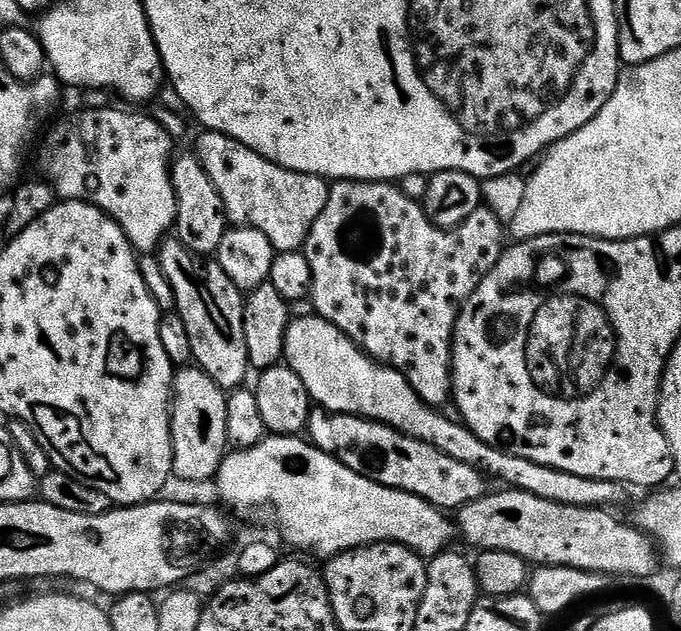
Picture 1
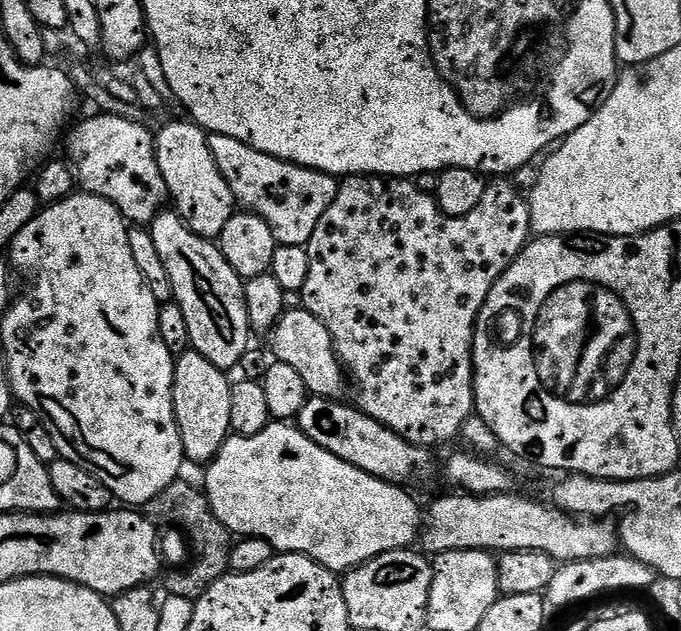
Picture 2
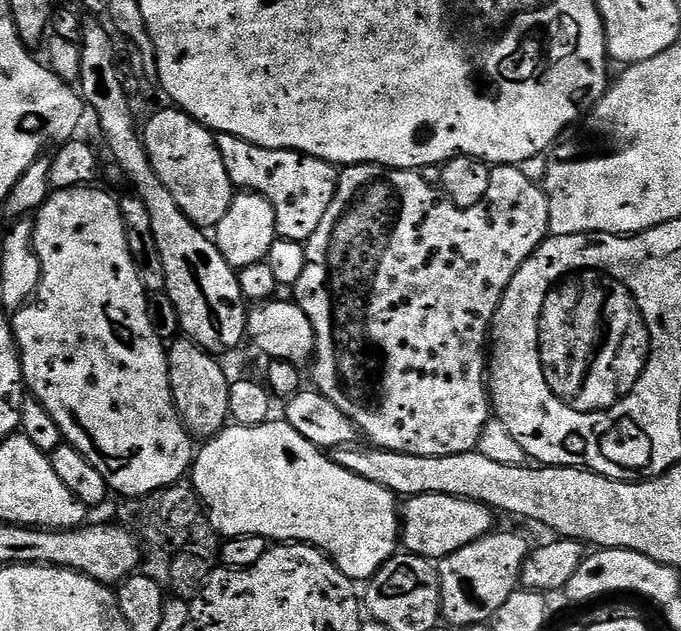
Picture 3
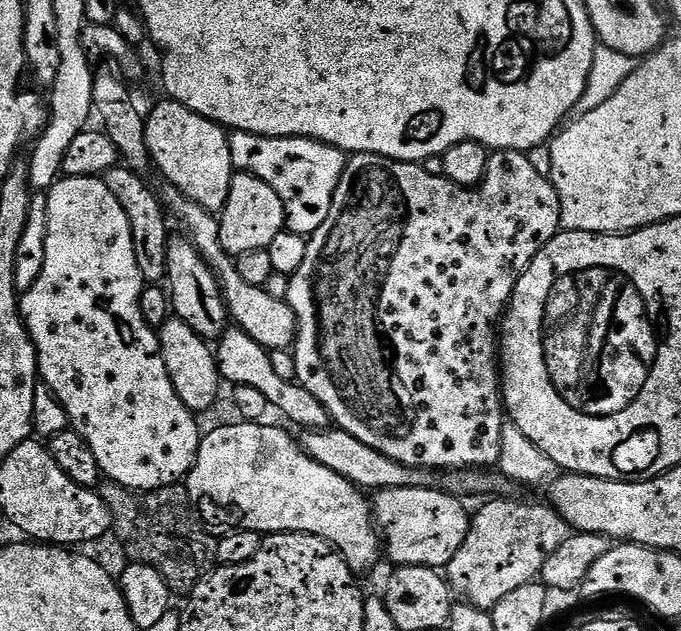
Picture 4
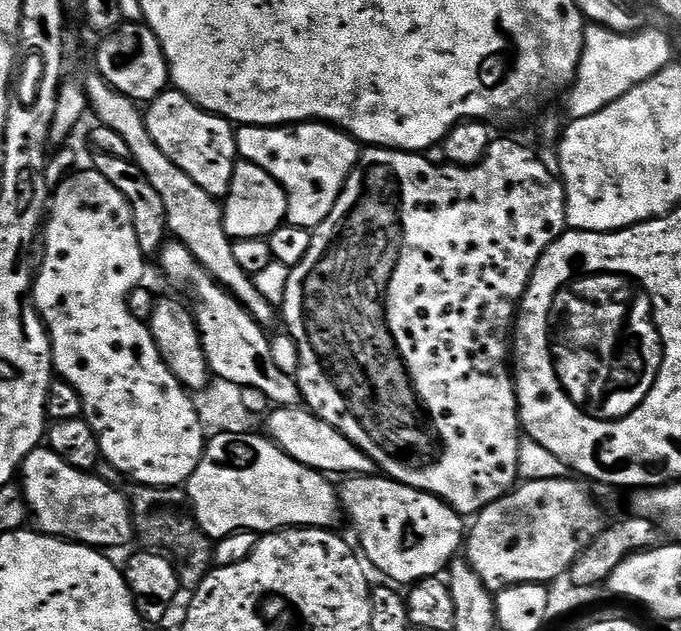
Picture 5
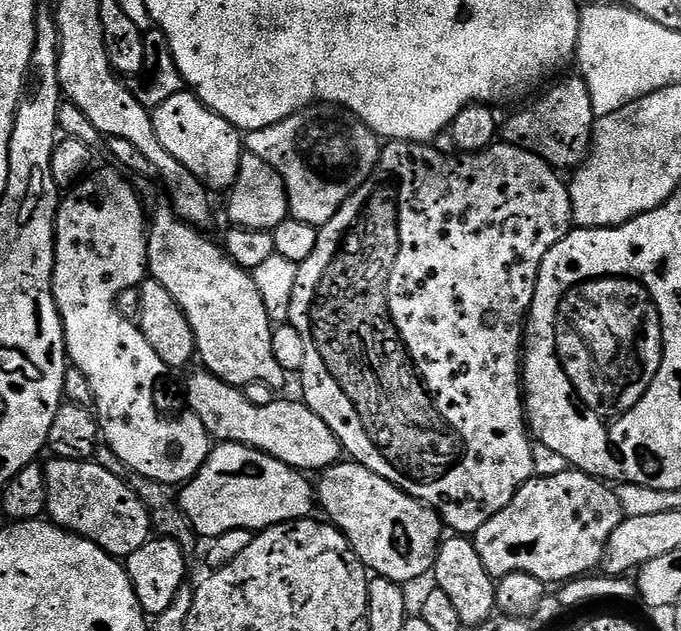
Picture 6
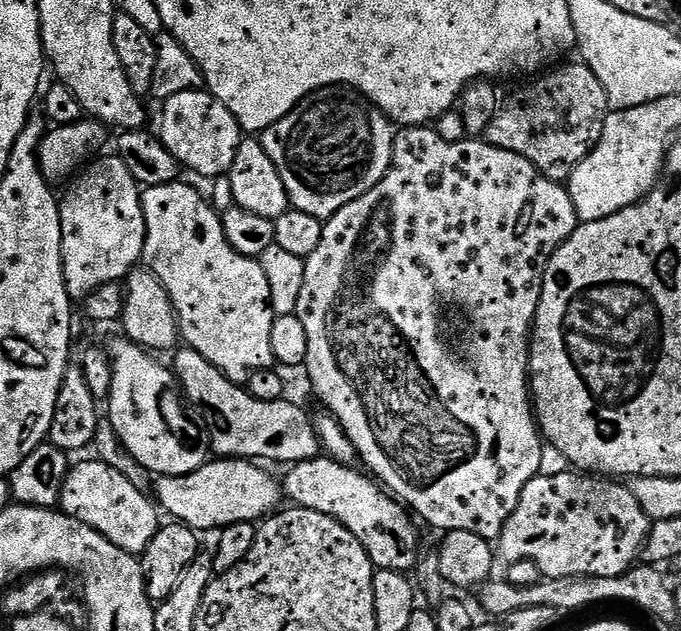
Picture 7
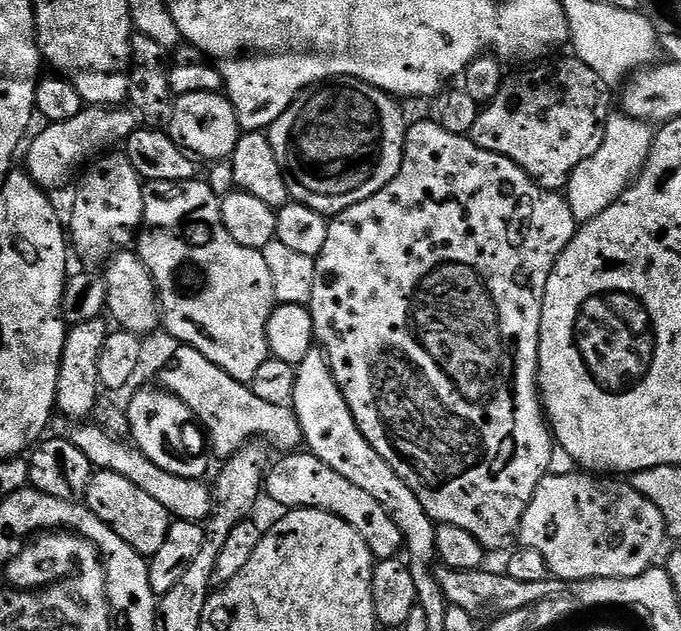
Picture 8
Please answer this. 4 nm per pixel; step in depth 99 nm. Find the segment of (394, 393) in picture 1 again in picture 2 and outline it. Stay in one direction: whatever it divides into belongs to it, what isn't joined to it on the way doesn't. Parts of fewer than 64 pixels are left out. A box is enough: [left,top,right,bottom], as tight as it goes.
[270,307,346,398]

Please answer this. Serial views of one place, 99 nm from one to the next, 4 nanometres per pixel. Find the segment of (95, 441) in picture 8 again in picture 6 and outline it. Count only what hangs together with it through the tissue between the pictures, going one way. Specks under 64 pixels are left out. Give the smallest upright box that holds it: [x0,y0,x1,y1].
[179,443,314,538]

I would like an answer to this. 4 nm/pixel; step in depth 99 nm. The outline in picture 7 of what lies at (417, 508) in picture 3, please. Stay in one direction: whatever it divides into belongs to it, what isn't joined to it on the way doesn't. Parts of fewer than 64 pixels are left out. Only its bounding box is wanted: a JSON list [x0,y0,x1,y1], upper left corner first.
[282,458,422,573]

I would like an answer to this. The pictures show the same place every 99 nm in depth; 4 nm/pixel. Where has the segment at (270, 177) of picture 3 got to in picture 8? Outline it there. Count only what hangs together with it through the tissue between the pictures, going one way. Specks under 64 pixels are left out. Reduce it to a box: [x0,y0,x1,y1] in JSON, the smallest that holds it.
[266,78,406,218]

